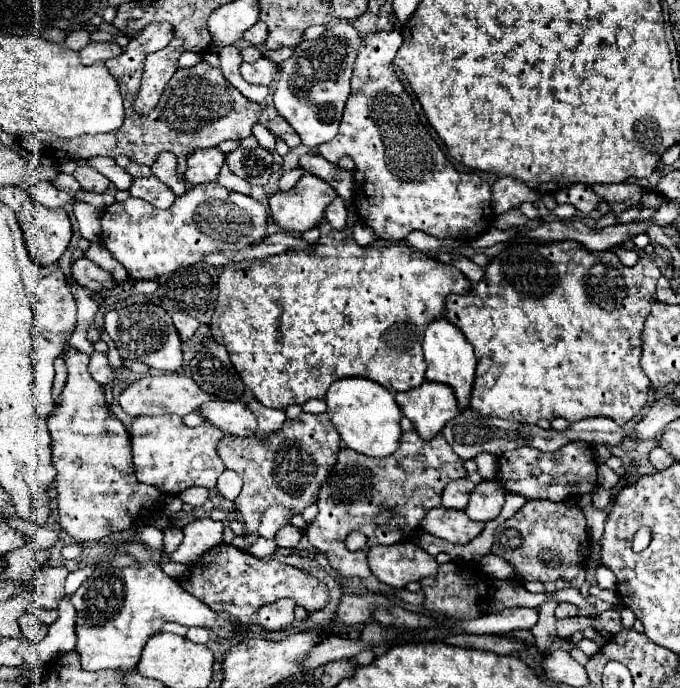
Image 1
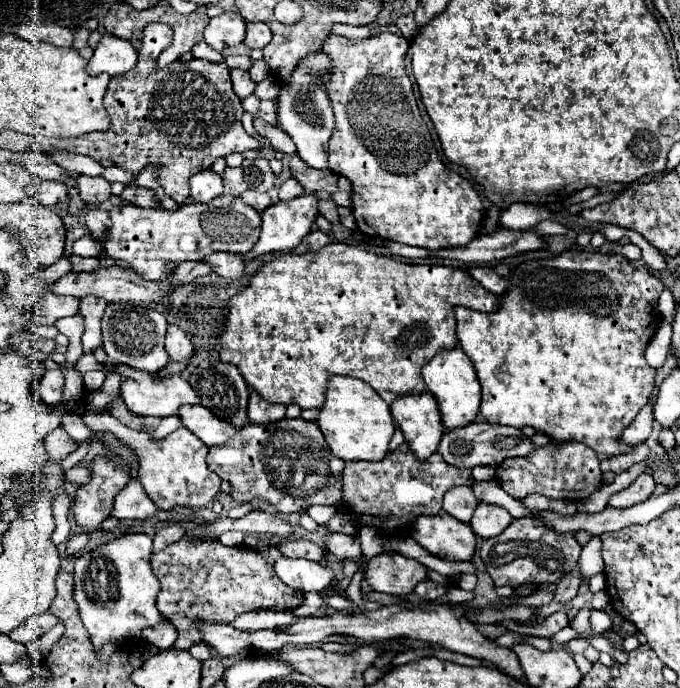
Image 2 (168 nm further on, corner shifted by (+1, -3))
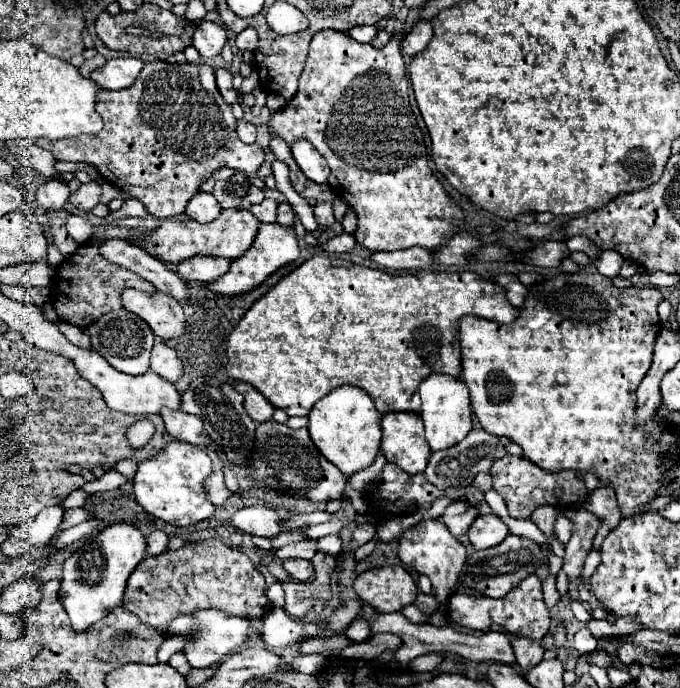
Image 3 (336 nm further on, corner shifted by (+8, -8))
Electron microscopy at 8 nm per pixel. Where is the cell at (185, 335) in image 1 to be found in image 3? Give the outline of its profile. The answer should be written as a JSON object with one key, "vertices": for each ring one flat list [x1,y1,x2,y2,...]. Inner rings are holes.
{"vertices":[[156,338,154,348,152,348,150,370,172,384,182,376,182,362,178,360,176,352,170,346,160,342,160,338]]}

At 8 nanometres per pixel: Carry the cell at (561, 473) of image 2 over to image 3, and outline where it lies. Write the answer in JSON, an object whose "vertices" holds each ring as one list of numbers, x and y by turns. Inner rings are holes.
{"vertices":[[504,456,496,460,490,468,490,476,494,480,494,490,504,498,508,506,508,514,512,518,530,518,536,506,550,504,550,506,568,506,584,502,588,492,584,488,584,480,578,478,574,470,564,472,546,472,536,464,528,462,522,456]]}

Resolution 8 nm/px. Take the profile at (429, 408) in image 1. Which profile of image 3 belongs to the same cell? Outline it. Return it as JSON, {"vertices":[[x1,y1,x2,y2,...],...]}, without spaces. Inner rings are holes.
{"vertices":[[384,414,380,454,386,462,398,464,412,476,424,472,432,450,428,450,428,442,424,442,424,426,420,416]]}

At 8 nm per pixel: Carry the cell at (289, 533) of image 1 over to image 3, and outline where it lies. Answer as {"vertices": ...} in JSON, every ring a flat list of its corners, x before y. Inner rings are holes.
{"vertices":[[284,560,284,568,292,578,296,578,296,582,308,582,314,578,314,566,310,560]]}

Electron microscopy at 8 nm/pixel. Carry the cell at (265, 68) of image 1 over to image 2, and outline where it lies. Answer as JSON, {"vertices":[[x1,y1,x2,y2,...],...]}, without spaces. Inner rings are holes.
{"vertices":[[233,69,231,71,231,81,233,81,233,91,241,99,249,97,255,91,255,87,257,87,257,83,249,77,249,73,247,71,241,71,241,69]]}

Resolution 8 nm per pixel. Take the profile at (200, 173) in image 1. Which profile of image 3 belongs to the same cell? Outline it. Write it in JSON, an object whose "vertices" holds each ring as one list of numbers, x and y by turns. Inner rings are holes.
{"vertices":[[198,192,196,198,192,198,186,206,186,216,190,220,196,220,200,224,208,224,212,220,216,220,220,216,220,206,216,202,216,198,212,194,206,194,206,192]]}

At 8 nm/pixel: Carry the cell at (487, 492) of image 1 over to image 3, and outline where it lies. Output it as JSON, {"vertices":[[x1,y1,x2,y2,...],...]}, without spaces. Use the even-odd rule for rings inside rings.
{"vertices":[[496,514,478,516,468,530,468,538,474,550,486,550,498,546,506,536,508,536,508,526]]}

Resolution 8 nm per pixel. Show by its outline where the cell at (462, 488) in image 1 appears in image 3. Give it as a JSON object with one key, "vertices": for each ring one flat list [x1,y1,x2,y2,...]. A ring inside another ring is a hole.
{"vertices":[[450,502,442,514,442,522,448,526,448,530,452,532,452,536,462,536,468,532,468,528,472,526,472,522,480,516,476,506,470,506,468,502]]}

